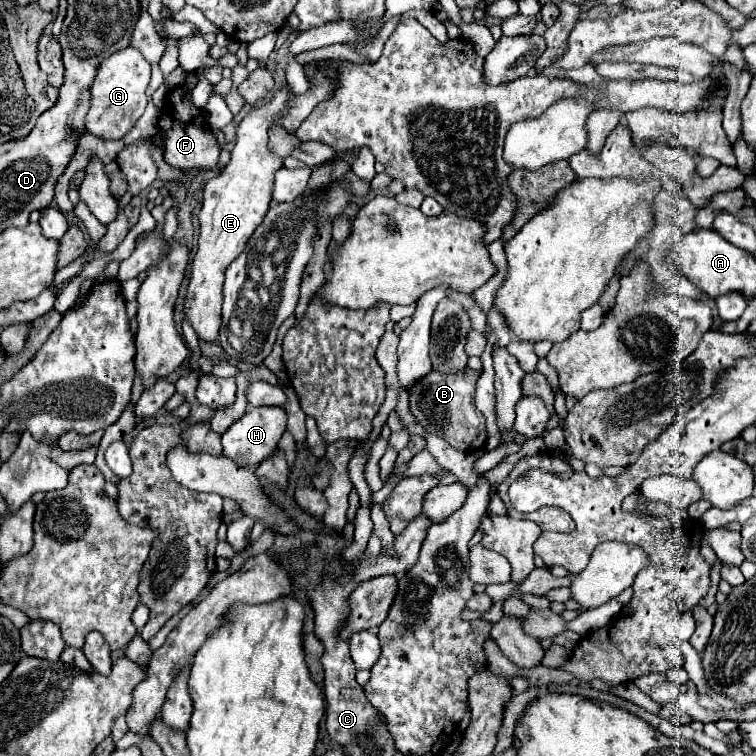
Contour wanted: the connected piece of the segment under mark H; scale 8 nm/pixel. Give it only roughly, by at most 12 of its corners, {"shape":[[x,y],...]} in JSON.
{"shape":[[281,406],[251,408],[223,434],[223,456],[259,466],[287,426]]}

